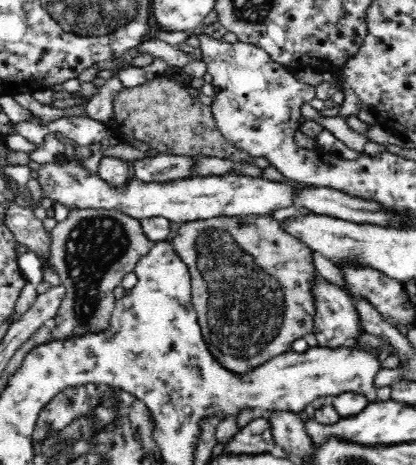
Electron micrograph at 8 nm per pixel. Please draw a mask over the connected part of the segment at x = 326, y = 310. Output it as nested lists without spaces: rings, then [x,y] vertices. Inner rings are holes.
[[[321,278],[315,289],[315,300],[317,300],[317,311],[316,316],[314,316],[315,328],[313,329],[313,333],[318,340],[318,347],[329,348],[330,350],[336,350],[336,348],[363,350],[364,352],[367,352],[367,354],[371,354],[380,360],[388,356],[396,356],[396,358],[400,358],[400,354],[398,354],[396,349],[394,349],[393,352],[388,352],[388,354],[386,354],[386,352],[382,352],[380,348],[372,348],[372,346],[360,342],[360,336],[366,334],[366,330],[362,325],[363,320],[360,319],[360,313],[358,313],[358,310],[356,309],[355,302],[351,300],[344,290]]]

